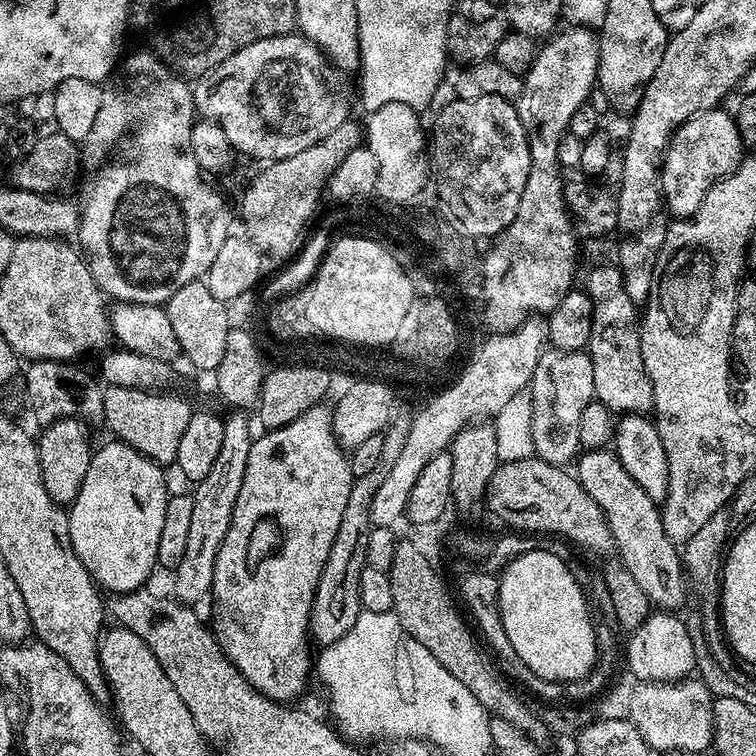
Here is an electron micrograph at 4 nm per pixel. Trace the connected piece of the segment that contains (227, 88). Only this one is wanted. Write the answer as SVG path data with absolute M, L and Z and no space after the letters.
M275 36L262 38L258 42L250 42L250 46L242 46L226 62L214 66L204 76L199 77L191 85L192 101L196 104L197 117L218 122L222 131L230 137L230 146L241 157L253 156L260 162L271 162L282 158L294 158L294 154L302 154L310 146L325 140L342 122L350 119L348 112L352 104L344 93L344 84L340 81L341 73L329 71L328 80L324 77L326 57L314 42L305 36Z

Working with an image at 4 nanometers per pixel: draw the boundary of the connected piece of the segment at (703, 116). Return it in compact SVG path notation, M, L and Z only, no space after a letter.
M717 106L711 108L709 112L699 112L672 134L672 141L669 142L664 155L664 163L660 165L660 188L664 191L665 209L673 217L683 218L694 214L694 210L702 206L702 198L706 198L710 186L724 176L730 175L734 170L738 170L740 161L746 155L744 143L738 134L735 115L731 111L723 112L722 109L723 107Z

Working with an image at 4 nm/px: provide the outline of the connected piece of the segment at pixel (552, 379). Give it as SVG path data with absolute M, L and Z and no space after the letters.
M549 347L538 358L530 385L532 397L533 453L541 460L568 466L581 451L578 442L582 410L594 398L594 366L587 351L567 352Z

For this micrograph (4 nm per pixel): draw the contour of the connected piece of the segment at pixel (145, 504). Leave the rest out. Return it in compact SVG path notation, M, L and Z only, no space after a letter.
M115 438L109 441L93 451L90 470L86 470L86 478L82 478L82 486L67 509L68 533L74 554L78 554L82 566L86 566L97 585L105 593L119 594L145 587L152 571L157 571L158 538L162 535L170 489L164 481L165 469L161 465L155 464L134 446Z

